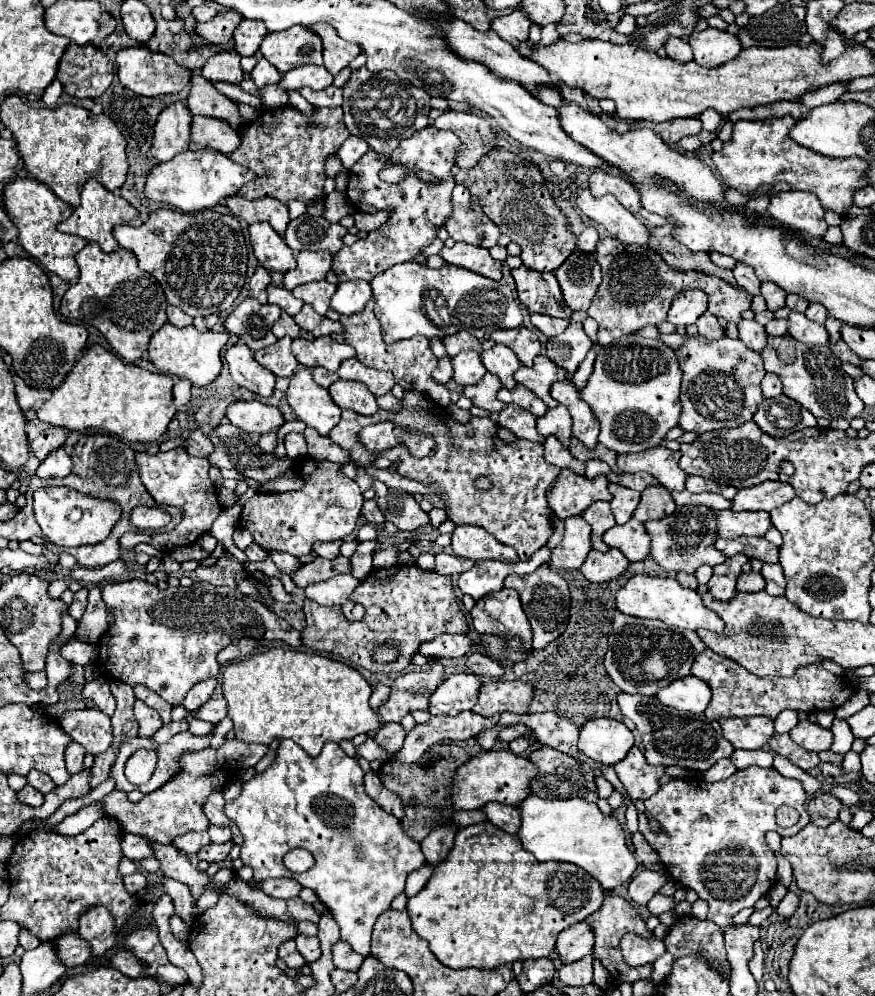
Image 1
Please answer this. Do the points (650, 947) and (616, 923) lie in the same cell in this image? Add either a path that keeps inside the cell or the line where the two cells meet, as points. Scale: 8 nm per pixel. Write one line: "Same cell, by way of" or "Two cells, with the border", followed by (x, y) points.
Two cells, with the border (652, 935), (650, 937), (643, 937), (633, 932), (628, 932), (620, 938), (619, 951), (622, 951), (624, 962), (632, 968), (636, 969), (653, 963)

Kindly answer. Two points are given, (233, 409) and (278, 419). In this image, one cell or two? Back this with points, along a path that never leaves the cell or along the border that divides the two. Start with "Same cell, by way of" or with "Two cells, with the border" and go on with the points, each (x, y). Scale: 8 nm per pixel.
Same cell, by way of (246, 409)

